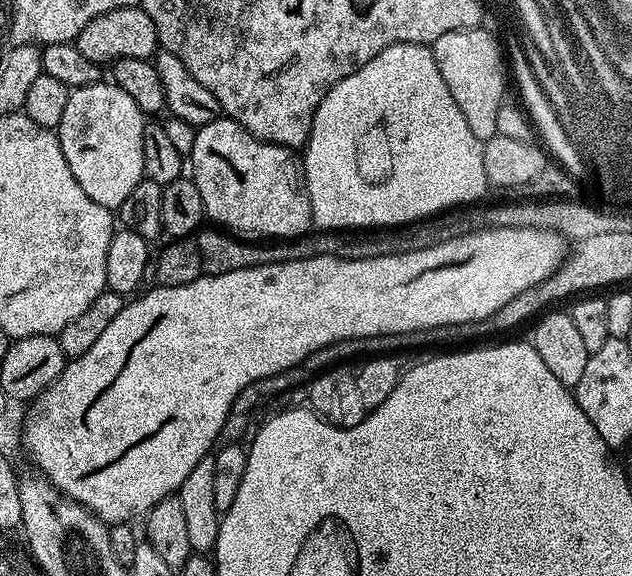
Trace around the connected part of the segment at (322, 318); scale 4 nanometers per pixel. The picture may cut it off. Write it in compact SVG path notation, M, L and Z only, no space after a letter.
M497 226L485 230L477 230L474 232L460 232L452 237L436 241L434 244L423 244L420 250L407 250L404 254L379 254L376 258L366 258L360 256L357 258L345 258L336 256L334 258L331 252L326 254L318 254L309 260L289 260L281 264L265 264L257 268L241 268L237 272L221 272L220 274L204 274L202 278L193 280L192 283L183 284L181 287L163 287L156 285L155 290L151 290L148 294L140 293L138 296L132 297L122 308L121 312L117 312L117 317L109 323L109 328L105 328L105 332L97 339L97 344L93 344L93 348L89 348L89 352L85 352L85 356L77 356L70 359L64 365L62 372L57 376L57 380L51 386L46 386L34 398L34 400L26 407L27 419L23 422L23 446L27 449L29 457L35 461L34 469L38 471L42 477L49 479L52 486L57 487L62 494L71 498L77 504L81 504L86 510L90 510L92 514L96 514L102 522L108 524L127 524L132 520L130 518L142 519L151 509L161 500L172 497L178 491L179 486L185 480L185 476L189 476L189 472L193 472L193 468L197 468L197 464L202 458L208 457L212 453L213 445L211 441L218 436L223 430L223 425L226 424L227 418L232 417L231 409L233 402L237 399L237 394L243 388L253 384L254 381L264 380L265 377L273 377L276 374L285 372L286 369L291 369L294 366L301 366L307 358L317 353L321 348L332 346L334 342L353 342L365 338L388 338L391 334L412 334L418 330L432 330L433 328L441 328L442 326L456 326L457 324L469 324L470 322L486 322L494 316L498 310L505 308L505 304L509 304L509 300L513 300L513 296L521 296L521 292L525 292L529 288L533 288L537 284L541 284L554 270L559 267L560 262L565 257L565 246L563 250L563 242L565 243L564 235L557 234L553 230L534 230L528 226L521 228L513 228L512 226Z

